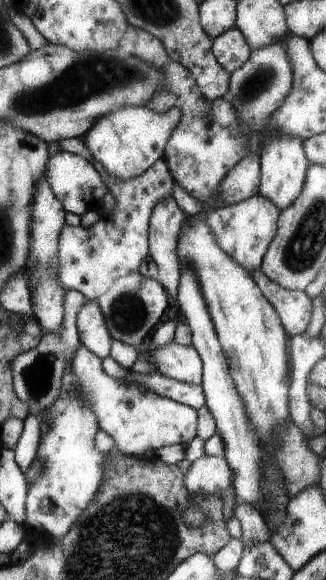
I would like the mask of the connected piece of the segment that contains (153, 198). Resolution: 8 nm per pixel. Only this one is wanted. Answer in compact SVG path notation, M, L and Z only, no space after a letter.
M163 158L155 162L147 172L143 172L143 176L127 182L113 180L101 166L97 166L97 170L103 174L109 192L117 198L117 208L111 216L101 216L99 222L89 228L63 224L59 232L55 264L55 272L59 274L59 288L65 292L77 290L89 298L107 290L117 278L139 270L139 264L149 256L151 214L159 202L173 196L175 186L171 170Z

